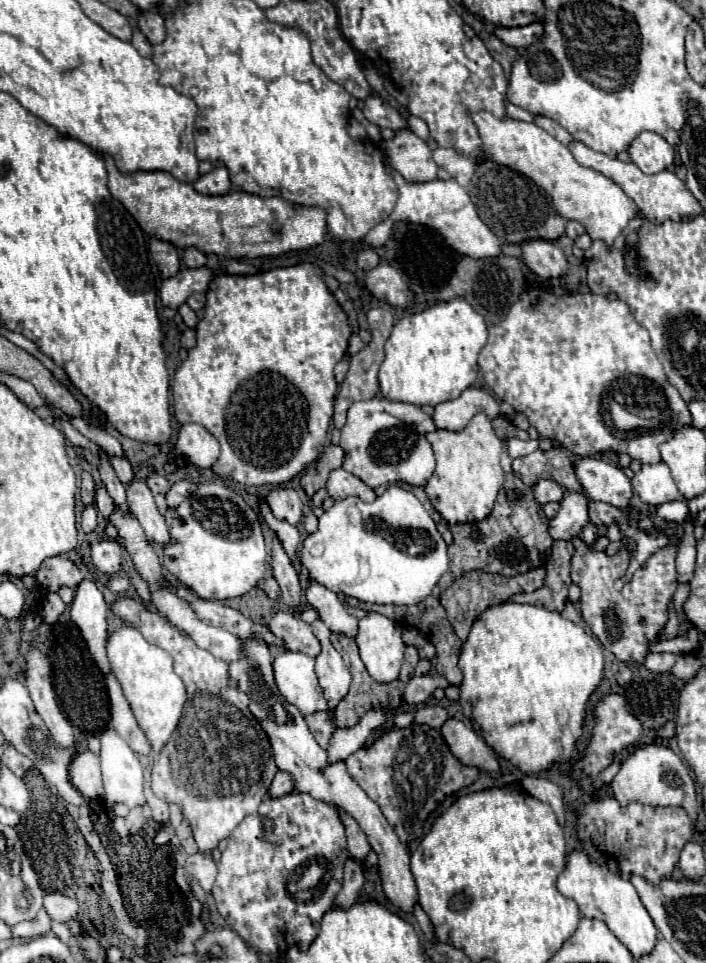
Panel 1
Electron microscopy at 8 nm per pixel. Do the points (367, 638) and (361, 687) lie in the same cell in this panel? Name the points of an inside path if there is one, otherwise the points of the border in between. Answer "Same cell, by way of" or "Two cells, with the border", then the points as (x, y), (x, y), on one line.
Two cells, with the border (355, 638), (359, 648), (359, 655), (368, 669), (368, 674), (379, 683), (390, 683), (398, 679), (405, 660), (405, 645)

